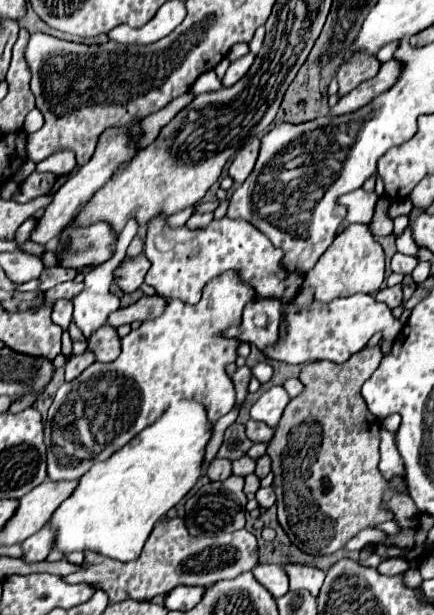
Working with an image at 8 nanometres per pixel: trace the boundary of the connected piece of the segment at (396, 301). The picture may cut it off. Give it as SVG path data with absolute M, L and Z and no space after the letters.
M398 283L398 285L394 285L394 287L380 289L380 291L376 293L376 301L388 303L388 307L396 309L396 307L402 303L402 283Z

